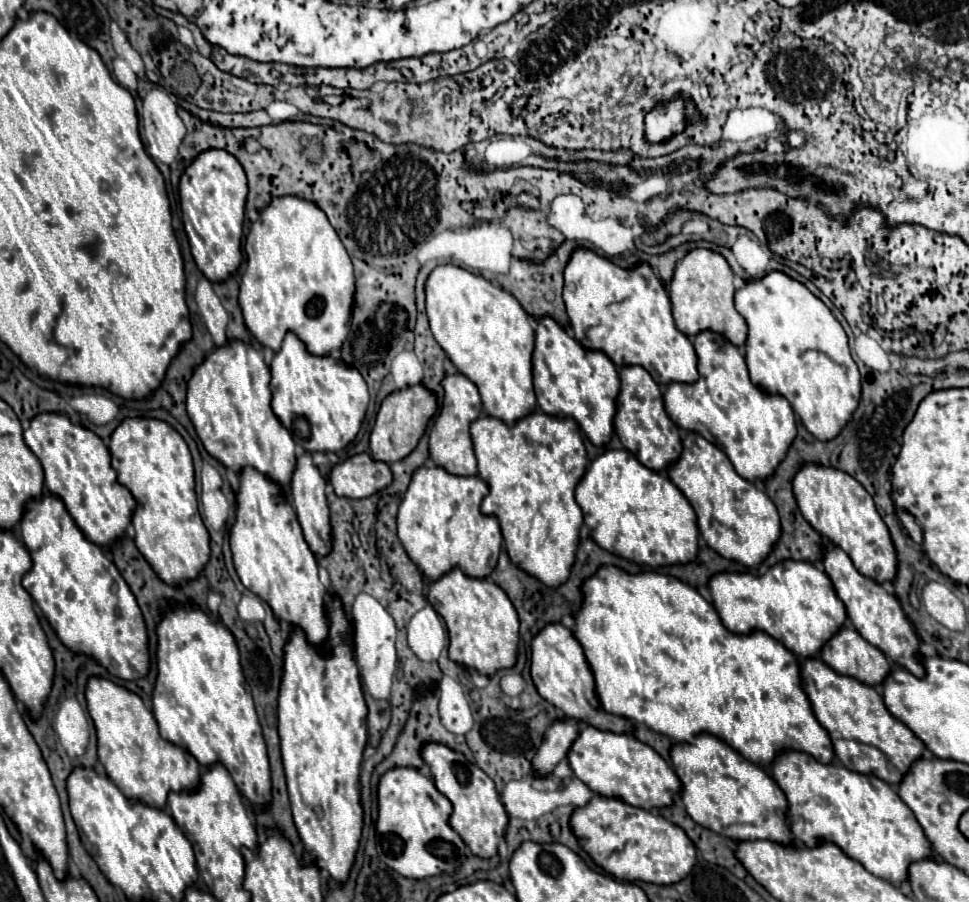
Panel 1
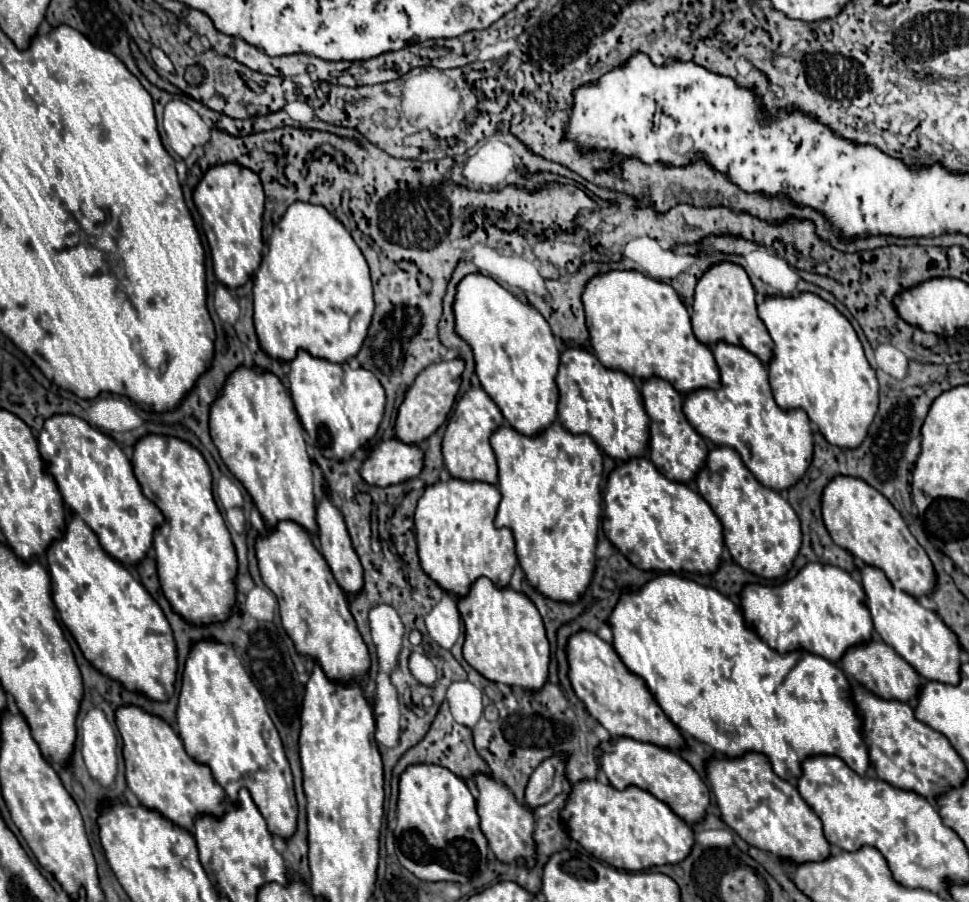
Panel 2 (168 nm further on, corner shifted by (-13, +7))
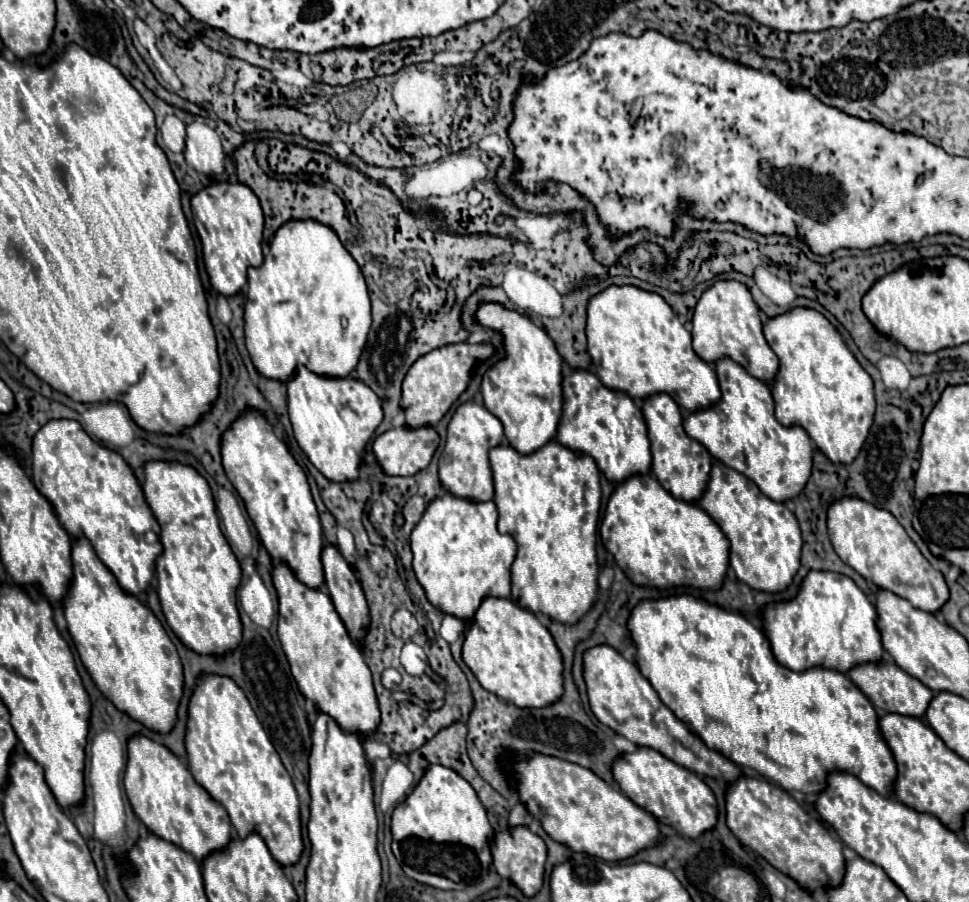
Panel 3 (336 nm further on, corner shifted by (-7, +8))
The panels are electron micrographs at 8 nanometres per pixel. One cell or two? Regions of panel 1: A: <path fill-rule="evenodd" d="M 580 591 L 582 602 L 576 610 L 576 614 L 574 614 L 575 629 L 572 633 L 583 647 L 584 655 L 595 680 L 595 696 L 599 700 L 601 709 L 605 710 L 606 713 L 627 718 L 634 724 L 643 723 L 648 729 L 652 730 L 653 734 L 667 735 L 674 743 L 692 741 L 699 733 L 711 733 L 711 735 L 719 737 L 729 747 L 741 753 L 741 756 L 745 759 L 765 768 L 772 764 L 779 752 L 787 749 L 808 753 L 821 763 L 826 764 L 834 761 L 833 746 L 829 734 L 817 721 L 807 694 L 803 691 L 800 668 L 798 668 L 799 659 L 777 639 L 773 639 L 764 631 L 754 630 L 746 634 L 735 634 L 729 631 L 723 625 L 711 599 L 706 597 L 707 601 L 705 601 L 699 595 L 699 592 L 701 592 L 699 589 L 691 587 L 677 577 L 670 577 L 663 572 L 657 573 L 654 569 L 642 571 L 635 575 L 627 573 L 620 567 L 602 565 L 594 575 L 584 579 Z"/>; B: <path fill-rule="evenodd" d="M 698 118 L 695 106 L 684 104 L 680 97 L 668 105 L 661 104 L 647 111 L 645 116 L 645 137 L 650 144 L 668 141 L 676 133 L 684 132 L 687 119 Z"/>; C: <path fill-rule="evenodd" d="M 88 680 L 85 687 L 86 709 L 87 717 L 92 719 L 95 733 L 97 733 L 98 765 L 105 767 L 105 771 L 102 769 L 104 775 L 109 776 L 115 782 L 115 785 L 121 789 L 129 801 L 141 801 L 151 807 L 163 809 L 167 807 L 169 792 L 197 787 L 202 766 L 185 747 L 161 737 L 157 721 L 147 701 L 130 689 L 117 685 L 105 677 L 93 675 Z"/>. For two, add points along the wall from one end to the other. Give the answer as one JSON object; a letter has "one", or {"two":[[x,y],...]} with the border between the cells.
{"A":"one","B":"one","C":"one"}

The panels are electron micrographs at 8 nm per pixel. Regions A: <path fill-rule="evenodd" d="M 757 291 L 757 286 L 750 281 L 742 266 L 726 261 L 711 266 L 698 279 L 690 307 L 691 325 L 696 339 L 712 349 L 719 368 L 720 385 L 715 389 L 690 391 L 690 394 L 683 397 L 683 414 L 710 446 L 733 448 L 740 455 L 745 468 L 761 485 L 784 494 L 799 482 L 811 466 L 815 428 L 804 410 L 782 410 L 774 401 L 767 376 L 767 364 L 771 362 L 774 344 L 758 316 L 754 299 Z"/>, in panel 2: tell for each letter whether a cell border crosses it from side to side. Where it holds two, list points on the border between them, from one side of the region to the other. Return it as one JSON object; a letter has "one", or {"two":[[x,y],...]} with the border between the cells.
{"A":{"two":[[711,347],[718,341],[740,345],[751,351],[766,365]]}}

